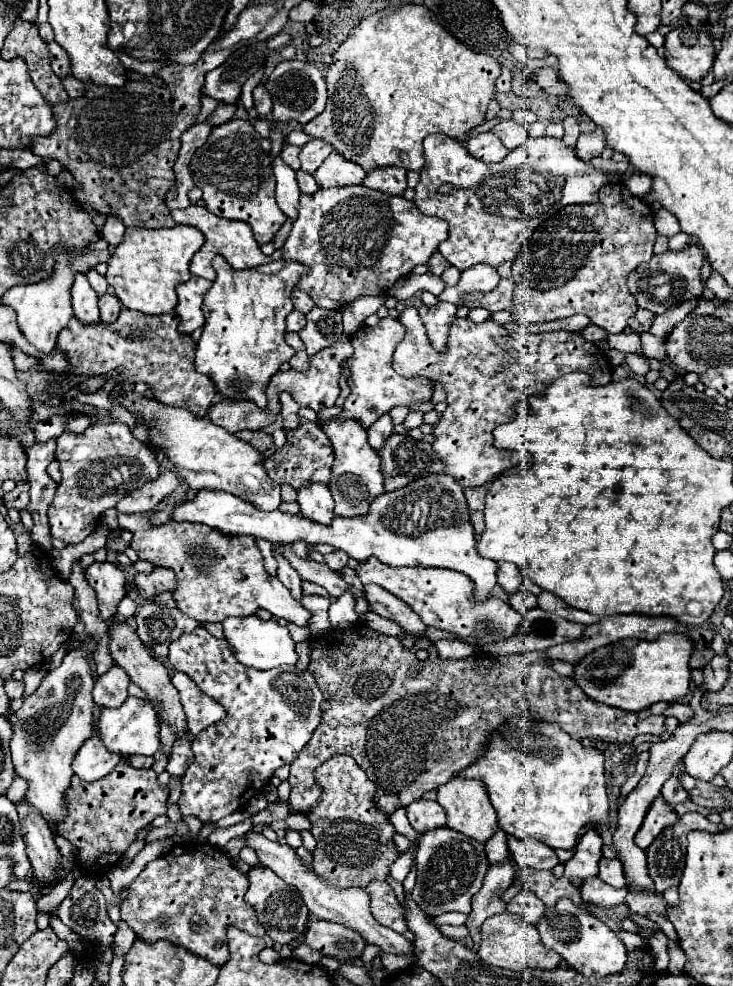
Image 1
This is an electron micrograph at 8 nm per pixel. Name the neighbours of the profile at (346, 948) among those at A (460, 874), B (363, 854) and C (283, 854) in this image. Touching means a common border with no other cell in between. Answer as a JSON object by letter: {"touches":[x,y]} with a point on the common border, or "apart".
{"A":"apart","B":"apart","C":{"touches":[344,926]}}

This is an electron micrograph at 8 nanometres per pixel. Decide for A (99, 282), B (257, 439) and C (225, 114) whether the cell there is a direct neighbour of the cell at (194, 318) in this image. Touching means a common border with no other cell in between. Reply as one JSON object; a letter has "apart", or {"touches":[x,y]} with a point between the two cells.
{"A":"apart","B":"apart","C":"apart"}

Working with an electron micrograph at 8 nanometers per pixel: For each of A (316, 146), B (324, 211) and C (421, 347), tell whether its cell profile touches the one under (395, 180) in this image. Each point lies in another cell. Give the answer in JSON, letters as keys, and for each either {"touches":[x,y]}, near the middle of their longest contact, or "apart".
{"A":"apart","B":{"touches":[380,191]},"C":"apart"}

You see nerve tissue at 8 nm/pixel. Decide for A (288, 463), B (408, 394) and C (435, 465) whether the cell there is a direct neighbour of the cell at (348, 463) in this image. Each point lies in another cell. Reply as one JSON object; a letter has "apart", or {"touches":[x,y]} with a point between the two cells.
{"A":{"touches":[332,450]},"B":{"touches":[354,419]},"C":{"touches":[381,470]}}

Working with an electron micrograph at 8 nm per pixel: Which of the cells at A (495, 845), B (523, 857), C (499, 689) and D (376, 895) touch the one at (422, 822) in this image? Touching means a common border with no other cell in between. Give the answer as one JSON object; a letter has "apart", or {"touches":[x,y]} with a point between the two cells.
{"A":"apart","B":"apart","C":{"touches":[413,800]},"D":"apart"}

